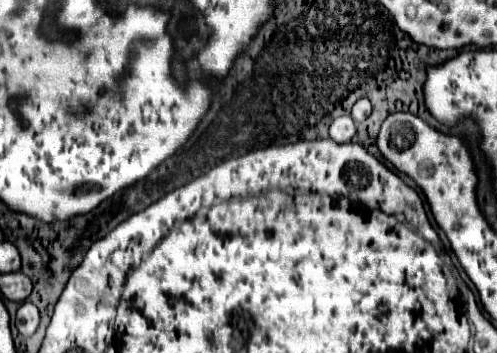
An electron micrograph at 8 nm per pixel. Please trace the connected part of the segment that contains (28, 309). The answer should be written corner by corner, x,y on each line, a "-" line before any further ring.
24,302
16,312
16,328
22,336
32,336
38,328
40,314
32,302

